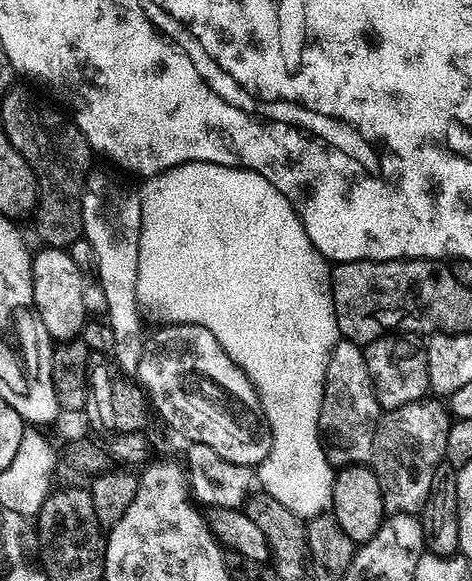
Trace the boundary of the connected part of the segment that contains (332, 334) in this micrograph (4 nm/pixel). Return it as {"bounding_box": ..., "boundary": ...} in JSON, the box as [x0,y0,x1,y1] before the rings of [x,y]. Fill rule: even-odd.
{"bounding_box":[137,162,339,518],"boundary":[[[187,162],[158,176],[150,176],[140,185],[142,202],[141,233],[139,234],[139,274],[137,275],[137,300],[141,303],[141,311],[150,321],[158,320],[158,325],[194,324],[203,326],[219,338],[219,346],[231,354],[235,363],[249,375],[249,380],[257,387],[261,405],[271,430],[271,450],[261,464],[256,465],[255,480],[260,491],[266,492],[276,501],[291,510],[300,518],[310,518],[330,511],[332,502],[332,486],[335,473],[334,465],[330,464],[326,445],[321,435],[321,407],[323,406],[323,390],[327,362],[331,362],[333,347],[337,344],[339,333],[335,322],[335,306],[329,285],[330,261],[314,246],[311,238],[307,238],[307,230],[301,224],[297,212],[290,202],[263,174],[251,171],[250,168],[232,168],[211,162]]]}

